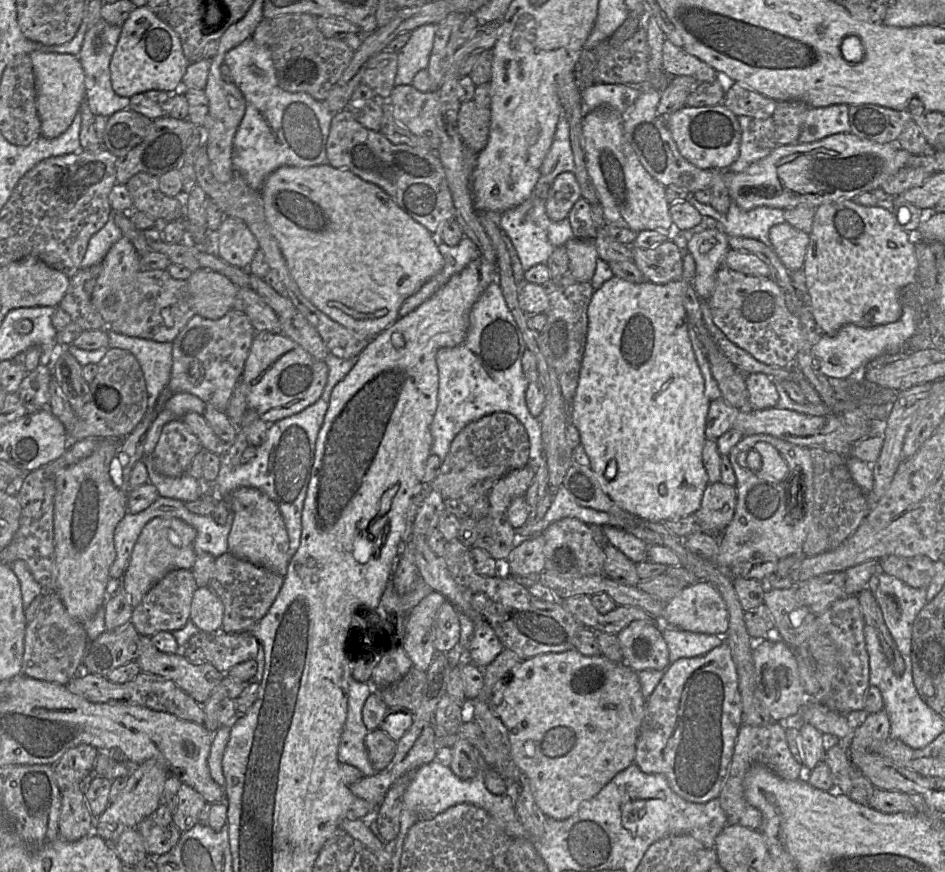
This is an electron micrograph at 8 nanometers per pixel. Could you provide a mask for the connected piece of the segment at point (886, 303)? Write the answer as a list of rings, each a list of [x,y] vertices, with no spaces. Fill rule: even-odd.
[[[853,199],[816,208],[803,272],[810,296],[810,310],[823,334],[833,336],[846,324],[871,327],[896,321],[902,314],[901,291],[916,284],[915,238],[896,222],[888,205],[864,206]]]

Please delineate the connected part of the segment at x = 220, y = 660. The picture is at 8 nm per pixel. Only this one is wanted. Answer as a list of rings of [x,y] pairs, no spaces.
[[[198,631],[189,639],[188,645],[201,649],[205,662],[223,674],[239,663],[255,659],[259,648],[257,638],[250,632]]]

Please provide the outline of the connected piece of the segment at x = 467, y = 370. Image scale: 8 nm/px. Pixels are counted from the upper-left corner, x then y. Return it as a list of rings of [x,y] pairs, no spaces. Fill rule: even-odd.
[[[494,281],[472,307],[469,330],[465,341],[456,347],[441,348],[436,354],[439,389],[438,406],[430,426],[433,438],[432,455],[437,455],[444,460],[449,453],[451,443],[467,425],[495,412],[507,412],[515,416],[524,425],[530,441],[528,465],[535,472],[538,470],[543,458],[543,442],[539,419],[531,415],[525,400],[525,392],[530,383],[522,370],[522,356],[525,350],[527,350],[527,346],[523,335],[505,302],[499,283]]]

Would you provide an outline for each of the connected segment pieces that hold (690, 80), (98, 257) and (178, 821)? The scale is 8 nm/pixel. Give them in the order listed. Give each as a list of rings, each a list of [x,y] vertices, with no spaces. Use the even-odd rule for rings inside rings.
[[[673,76],[667,87],[660,94],[659,103],[656,107],[658,116],[666,118],[686,106],[686,99],[700,82],[692,76]]]
[[[110,218],[109,221],[89,239],[79,269],[101,263],[111,246],[122,237],[123,234],[121,230],[114,223],[114,219]]]
[[[182,784],[176,795],[178,803],[175,813],[172,814],[172,820],[181,832],[185,832],[198,824],[199,814],[207,802],[187,784]]]

